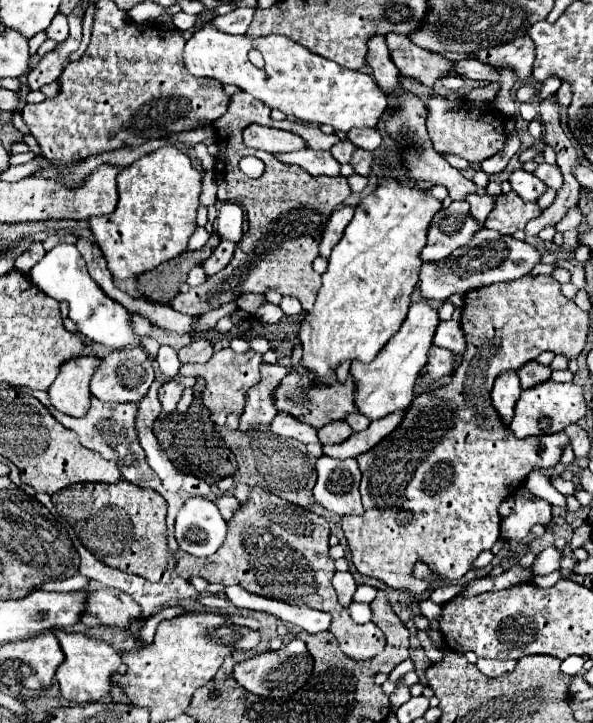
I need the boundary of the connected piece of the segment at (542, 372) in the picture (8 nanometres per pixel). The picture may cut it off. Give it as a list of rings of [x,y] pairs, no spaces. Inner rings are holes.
[[[530,360],[530,362],[526,362],[522,368],[518,368],[518,376],[520,376],[522,388],[536,386],[538,382],[548,380],[550,374],[552,374],[552,368],[546,366],[546,364],[540,364],[538,360]]]

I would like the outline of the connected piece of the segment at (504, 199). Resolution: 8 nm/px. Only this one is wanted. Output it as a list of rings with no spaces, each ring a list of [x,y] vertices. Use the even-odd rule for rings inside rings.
[[[512,190],[494,198],[494,208],[488,214],[486,228],[498,230],[500,234],[514,234],[516,230],[524,230],[526,222],[538,214],[542,214],[538,202],[526,202]]]

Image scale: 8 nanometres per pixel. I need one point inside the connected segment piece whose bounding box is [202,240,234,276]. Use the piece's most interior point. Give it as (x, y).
(221, 256)

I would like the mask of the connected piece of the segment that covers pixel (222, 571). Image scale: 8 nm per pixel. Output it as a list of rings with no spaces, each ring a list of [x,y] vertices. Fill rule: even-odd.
[[[258,486],[250,490],[246,504],[238,508],[234,518],[228,522],[228,536],[224,544],[206,558],[188,556],[186,552],[176,552],[176,574],[184,580],[200,576],[206,582],[218,582],[224,586],[240,584],[252,594],[282,600],[288,604],[306,604],[316,610],[332,614],[330,632],[334,634],[340,650],[356,660],[364,662],[379,654],[386,645],[382,631],[374,624],[354,624],[348,610],[338,604],[336,592],[332,588],[332,576],[336,572],[334,560],[328,554],[330,528],[322,516],[310,510],[298,508]]]

